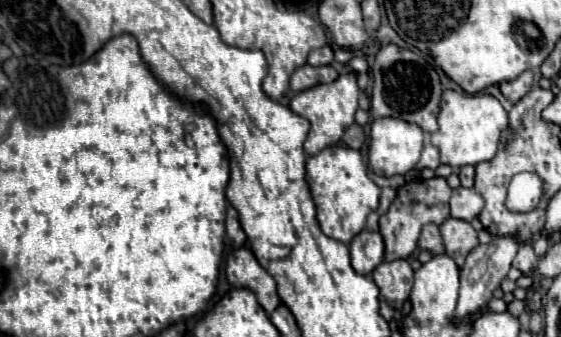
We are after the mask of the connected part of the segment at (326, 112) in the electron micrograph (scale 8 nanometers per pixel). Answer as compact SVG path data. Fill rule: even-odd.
M355 73L339 75L333 83L315 85L311 89L305 89L305 91L293 95L289 109L293 113L305 117L311 123L311 131L309 131L309 137L305 141L305 153L311 157L325 147L337 145L341 135L345 133L345 127L349 127L355 121L357 105L359 105L359 87L355 81Z

